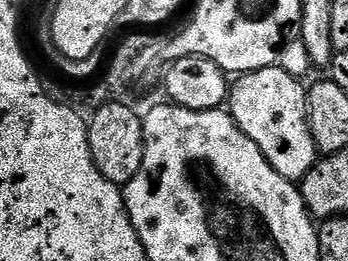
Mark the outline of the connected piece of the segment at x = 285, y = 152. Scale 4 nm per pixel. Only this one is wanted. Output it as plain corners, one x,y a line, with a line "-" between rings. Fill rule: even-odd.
278,64
240,74
229,90
227,112
283,179
300,183
317,165
319,150
311,135
309,94
302,78
292,77

